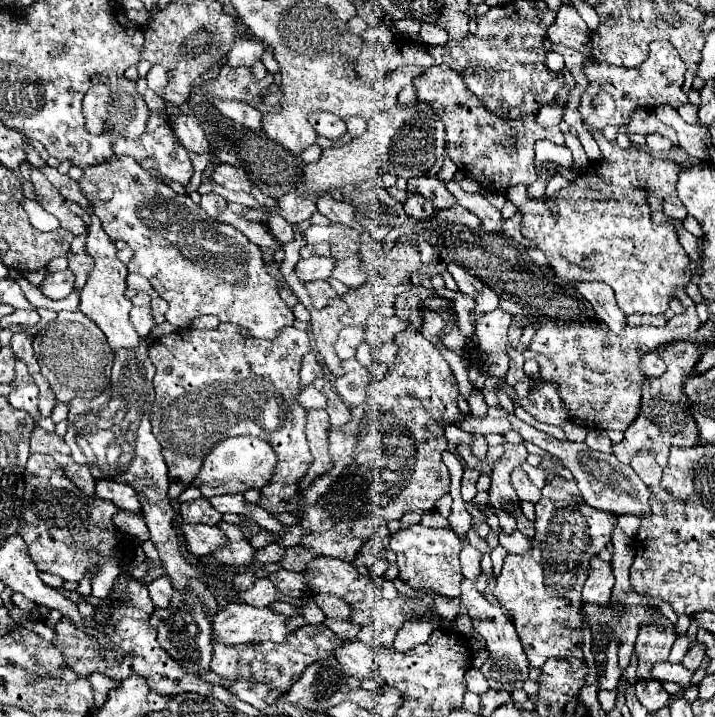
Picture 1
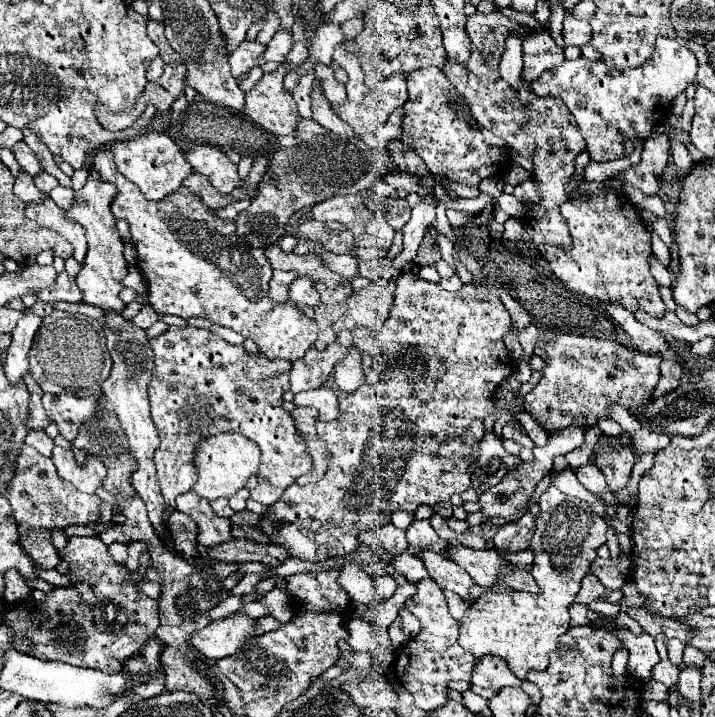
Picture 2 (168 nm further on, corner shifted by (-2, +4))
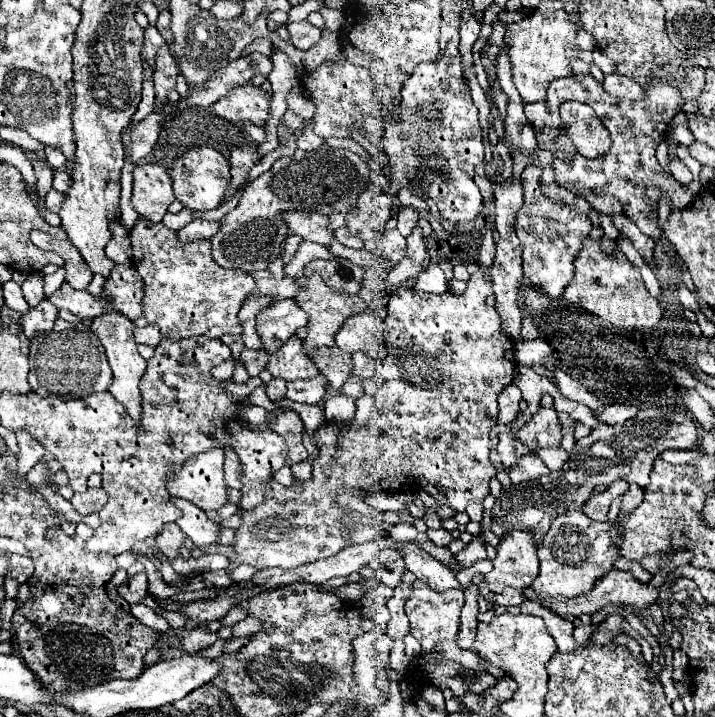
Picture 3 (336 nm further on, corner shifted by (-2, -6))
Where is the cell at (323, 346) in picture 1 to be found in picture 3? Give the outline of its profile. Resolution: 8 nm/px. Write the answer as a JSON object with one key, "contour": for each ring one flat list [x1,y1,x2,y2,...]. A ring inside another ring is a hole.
{"contour":[[299,276,295,278,295,282,301,286,301,292,293,298,297,302,297,306,301,306,307,314,309,314,309,322,307,322,307,338,305,338,305,352,311,354,315,348,319,346,333,346,333,338,337,334,337,330,343,326,343,320,347,320,347,316,351,314,359,314,367,310,367,304,359,298,359,296,349,296,349,294,339,294,331,288,327,288,319,276]]}

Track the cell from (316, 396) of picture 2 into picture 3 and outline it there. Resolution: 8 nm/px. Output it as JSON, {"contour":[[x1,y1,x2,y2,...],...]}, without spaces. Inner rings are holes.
{"contour":[[287,398,283,400,283,406,289,406,291,410,295,410,303,424,307,426,307,432,313,434,323,422,325,422,325,414,323,414,323,408,321,406,311,406,311,404,295,404,295,402,287,402]]}

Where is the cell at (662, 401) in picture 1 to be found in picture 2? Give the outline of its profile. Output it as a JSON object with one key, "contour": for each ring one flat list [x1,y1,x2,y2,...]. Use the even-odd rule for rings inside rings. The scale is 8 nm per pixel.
{"contour":[[601,436,595,444,597,468,607,478,609,492,617,492,629,480,629,472,633,468,633,452,627,446,613,446,609,436]]}

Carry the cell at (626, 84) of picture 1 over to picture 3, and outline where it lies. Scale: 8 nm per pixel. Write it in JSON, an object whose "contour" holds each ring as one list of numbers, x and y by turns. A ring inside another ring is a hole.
{"contour":[[591,74,587,76,571,76,565,80,555,80,549,86,549,100,545,102,537,102,537,104,525,104,525,114,527,114,527,122,533,126,535,134,537,134,537,144,541,150,549,150,555,153,555,182,573,190,579,196,603,196,603,194,611,194,613,198,617,198,623,206,623,214,639,226,639,230,653,238,653,240,661,240,663,238,663,230,657,222,657,208,659,208,659,200,667,198,667,202,671,204,671,210,679,210,679,208,687,208,687,204,691,204,693,194,687,192,683,186,679,186,657,162,655,158,655,148,657,144,665,138,667,134,667,124,669,120,677,114,679,106,683,104,683,98,679,96,679,90,675,86,671,86,665,80,651,80,651,84,645,88,645,100,639,102,631,102,631,100,619,100,609,96,603,90,603,84,599,80,595,80],[567,100,579,100,583,104,589,104,595,114,599,116,599,120,605,124,605,128,611,132,611,152,607,154,607,158,586,159,579,153,573,156,572,165,565,163,566,155,555,146,555,140,559,134,563,134,563,124,559,118,559,104,567,102]]}

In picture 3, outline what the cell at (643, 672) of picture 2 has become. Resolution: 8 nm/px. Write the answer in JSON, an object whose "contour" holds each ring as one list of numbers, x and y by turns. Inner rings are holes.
{"contour":[[581,624,581,626,577,626,577,628,573,630,575,644,577,644,577,646,587,644,587,640,591,638,591,632,593,632,593,630,595,630,595,626,591,626,591,624]]}

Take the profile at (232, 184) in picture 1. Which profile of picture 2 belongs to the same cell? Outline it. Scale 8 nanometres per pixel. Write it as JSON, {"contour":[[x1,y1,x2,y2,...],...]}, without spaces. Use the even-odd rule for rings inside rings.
{"contour":[[213,146,191,148,187,152,187,160,199,174,205,174,211,180,211,184,223,194,233,192,241,184,237,166,221,150]]}

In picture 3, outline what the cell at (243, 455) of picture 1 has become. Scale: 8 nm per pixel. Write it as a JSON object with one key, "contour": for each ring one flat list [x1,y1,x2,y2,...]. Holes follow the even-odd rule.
{"contour":[[215,448,215,450,201,452,201,454,193,456,191,460,187,460,185,464,181,464,179,470,169,472,167,474,167,490,171,496,189,500,191,504,199,506,205,512,219,510,227,502,227,484,223,478,223,450]]}

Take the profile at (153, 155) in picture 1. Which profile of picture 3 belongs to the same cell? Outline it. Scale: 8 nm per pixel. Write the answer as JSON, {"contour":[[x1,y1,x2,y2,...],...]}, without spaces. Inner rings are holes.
{"contour":[[143,164,133,170,131,206,151,222,161,222,167,206,175,200,169,174,157,164]]}

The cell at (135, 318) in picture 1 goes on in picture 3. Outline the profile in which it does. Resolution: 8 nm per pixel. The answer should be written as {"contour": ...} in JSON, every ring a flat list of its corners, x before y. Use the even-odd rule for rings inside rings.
{"contour":[[145,326,145,328,135,328,135,342,137,344,147,344,151,348,155,348,161,342,161,334,159,328,155,326]]}

